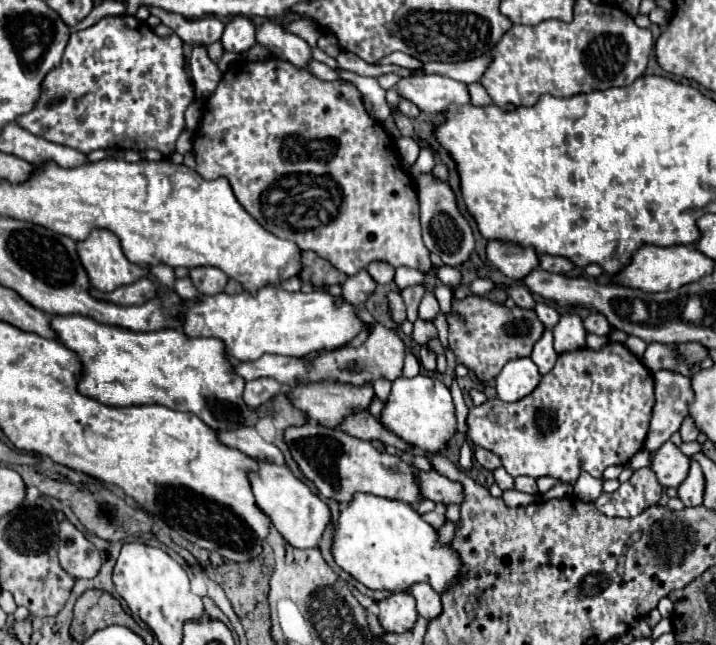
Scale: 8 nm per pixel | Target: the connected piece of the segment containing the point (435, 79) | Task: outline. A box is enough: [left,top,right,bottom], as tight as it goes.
[398,76,470,114]

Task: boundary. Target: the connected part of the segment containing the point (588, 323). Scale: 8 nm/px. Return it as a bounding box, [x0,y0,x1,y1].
[584,312,610,336]

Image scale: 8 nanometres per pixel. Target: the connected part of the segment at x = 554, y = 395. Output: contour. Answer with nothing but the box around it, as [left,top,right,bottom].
[466,342,654,484]

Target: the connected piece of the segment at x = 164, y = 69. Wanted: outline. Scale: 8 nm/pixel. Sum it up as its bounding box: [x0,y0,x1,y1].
[18,16,194,158]

